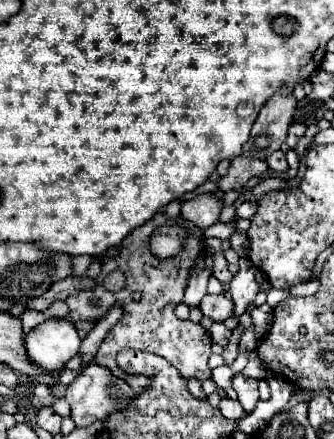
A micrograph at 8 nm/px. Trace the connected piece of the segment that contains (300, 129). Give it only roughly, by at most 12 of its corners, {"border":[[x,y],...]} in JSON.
{"border":[[299,122],[289,126],[287,136],[289,148],[297,144],[303,134],[305,126]]}

